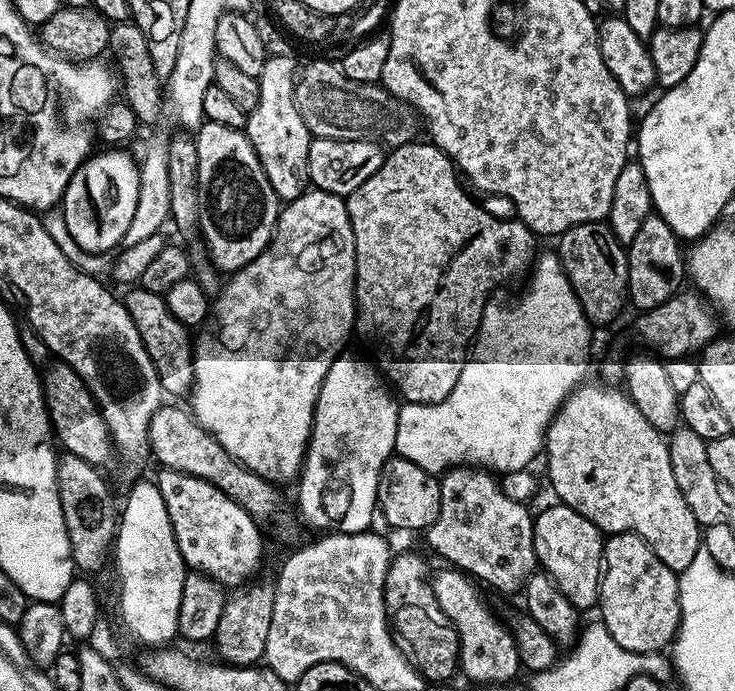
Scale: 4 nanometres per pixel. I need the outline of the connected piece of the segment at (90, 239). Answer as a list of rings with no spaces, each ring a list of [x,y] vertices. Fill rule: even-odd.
[[[99,152],[81,164],[66,186],[62,215],[66,230],[70,230],[70,238],[74,238],[82,250],[93,254],[108,254],[111,253],[111,248],[119,249],[124,244],[124,235],[134,222],[140,170],[137,161],[132,161],[124,152]]]

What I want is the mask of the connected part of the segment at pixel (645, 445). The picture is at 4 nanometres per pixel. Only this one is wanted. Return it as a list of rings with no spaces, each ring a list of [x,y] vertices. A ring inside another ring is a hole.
[[[608,382],[581,383],[567,398],[548,424],[543,451],[548,452],[548,480],[556,491],[555,499],[582,514],[601,533],[633,532],[649,544],[670,566],[670,570],[682,573],[690,566],[694,554],[702,547],[702,526],[694,518],[678,482],[674,482],[674,470],[670,470],[668,441],[634,406],[627,391],[620,392]]]

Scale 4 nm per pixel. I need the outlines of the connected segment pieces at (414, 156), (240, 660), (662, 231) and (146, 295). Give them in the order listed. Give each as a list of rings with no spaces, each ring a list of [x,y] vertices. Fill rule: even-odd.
[[[431,142],[420,143],[399,144],[398,147],[391,149],[385,155],[382,166],[378,166],[378,170],[374,174],[370,174],[370,178],[366,178],[366,182],[362,182],[362,186],[358,186],[358,190],[354,190],[346,198],[350,226],[354,230],[354,246],[356,247],[356,278],[354,281],[356,322],[354,328],[358,336],[360,332],[365,346],[372,351],[373,357],[371,356],[371,359],[378,365],[379,371],[387,377],[391,387],[401,397],[404,395],[403,399],[407,403],[437,404],[442,402],[442,398],[446,398],[446,394],[450,394],[450,390],[454,390],[454,382],[458,382],[458,378],[462,374],[462,366],[470,355],[470,345],[476,339],[476,329],[480,326],[484,305],[489,303],[491,297],[488,295],[503,280],[512,280],[519,272],[527,273],[534,263],[538,247],[536,248],[537,237],[530,231],[528,225],[523,224],[519,218],[499,220],[498,217],[491,216],[486,209],[479,208],[464,193],[465,185],[458,175],[456,165],[442,149]]]
[[[249,579],[240,582],[231,589],[225,599],[222,618],[218,618],[218,630],[214,637],[216,652],[221,661],[237,668],[256,666],[264,659],[266,638],[270,634],[270,618],[274,618],[275,579]],[[236,588],[236,589],[235,589]]]
[[[655,214],[648,216],[646,222],[642,222],[642,227],[638,229],[638,234],[634,234],[634,238],[627,241],[626,251],[628,253],[628,299],[631,307],[636,307],[636,310],[647,310],[654,306],[662,306],[666,298],[681,291],[683,284],[680,283],[685,283],[686,280],[686,260],[682,255],[682,241],[674,234],[674,230],[670,230],[670,226],[666,226],[662,217]]]
[[[136,286],[131,289],[129,296],[123,297],[126,310],[142,338],[146,352],[150,354],[155,369],[158,370],[159,382],[165,395],[172,398],[184,397],[191,391],[193,384],[192,358],[194,348],[188,338],[189,329],[169,310],[165,297],[158,292],[151,292]]]

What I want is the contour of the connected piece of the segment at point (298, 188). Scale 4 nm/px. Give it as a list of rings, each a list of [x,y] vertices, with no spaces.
[[[269,55],[258,77],[258,106],[254,106],[254,110],[247,113],[246,123],[242,129],[258,154],[258,162],[262,162],[266,182],[270,182],[274,194],[281,202],[297,200],[310,188],[308,159],[314,137],[309,132],[306,122],[302,122],[302,114],[298,114],[297,76],[298,63],[296,64],[294,57]]]

